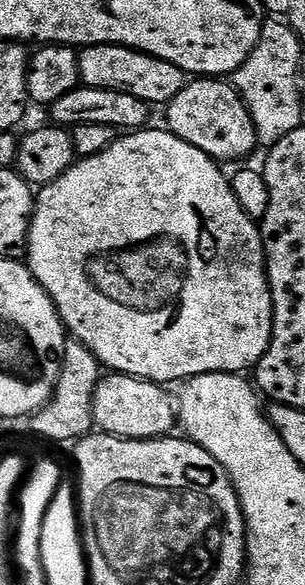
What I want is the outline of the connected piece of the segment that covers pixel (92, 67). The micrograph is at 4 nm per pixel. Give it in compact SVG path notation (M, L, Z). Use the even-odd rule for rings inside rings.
M87 46L79 54L79 72L84 85L100 90L127 92L150 104L168 104L183 92L187 85L187 75L175 64L159 60L141 50L132 50L126 46Z

